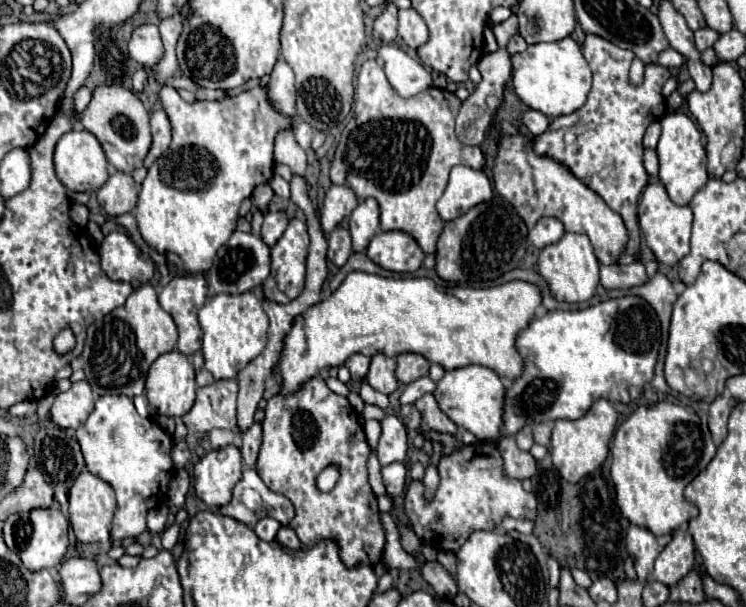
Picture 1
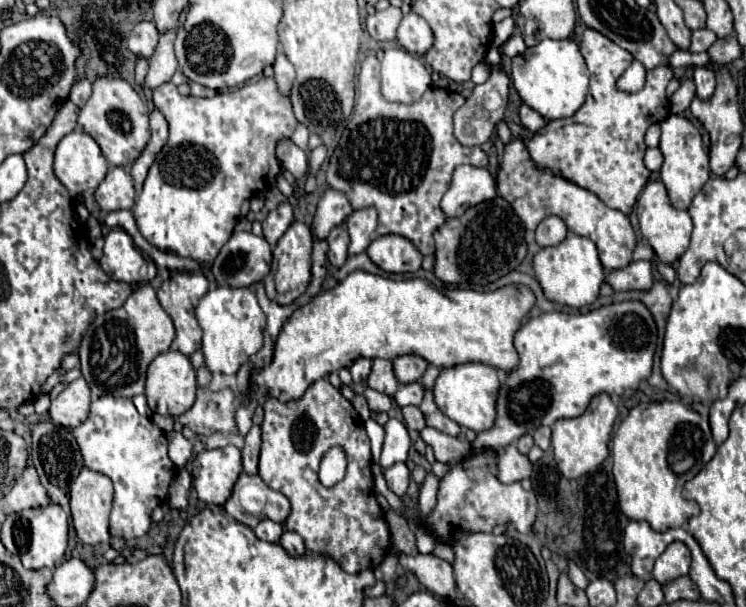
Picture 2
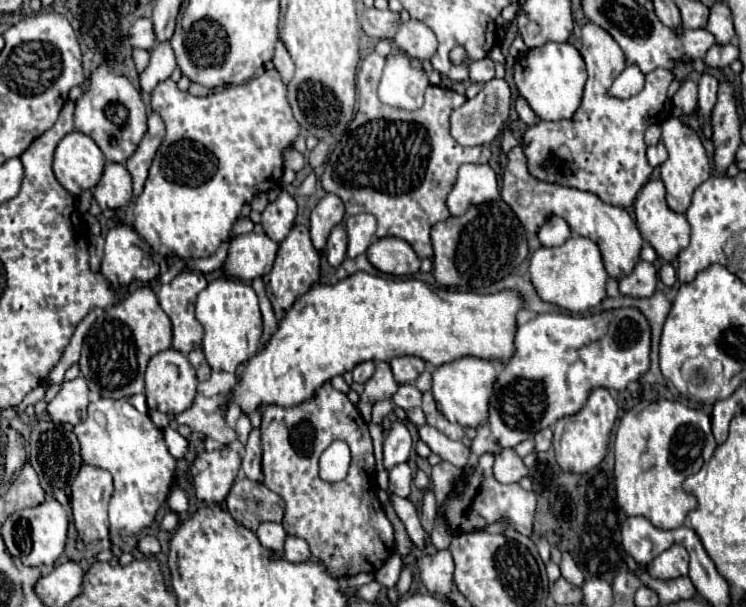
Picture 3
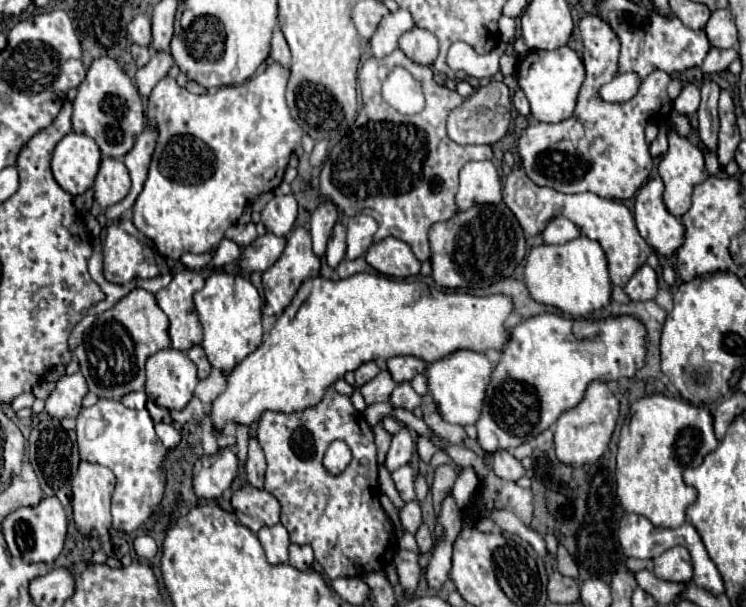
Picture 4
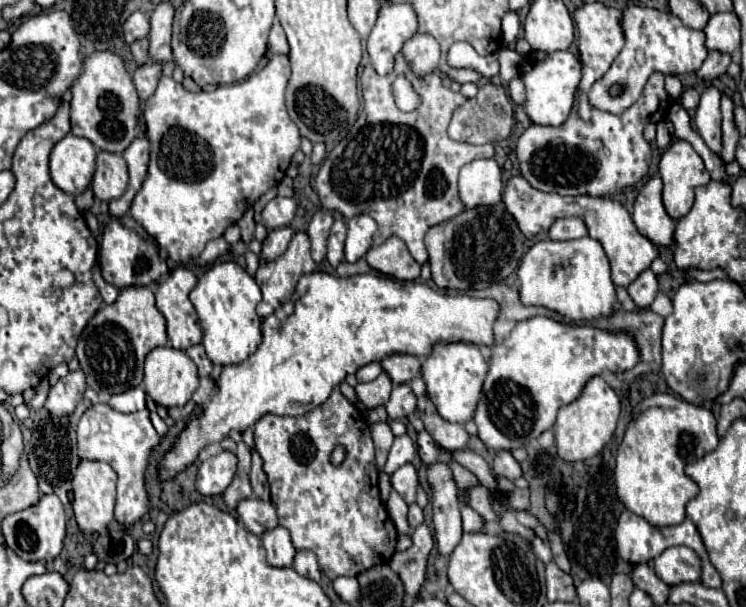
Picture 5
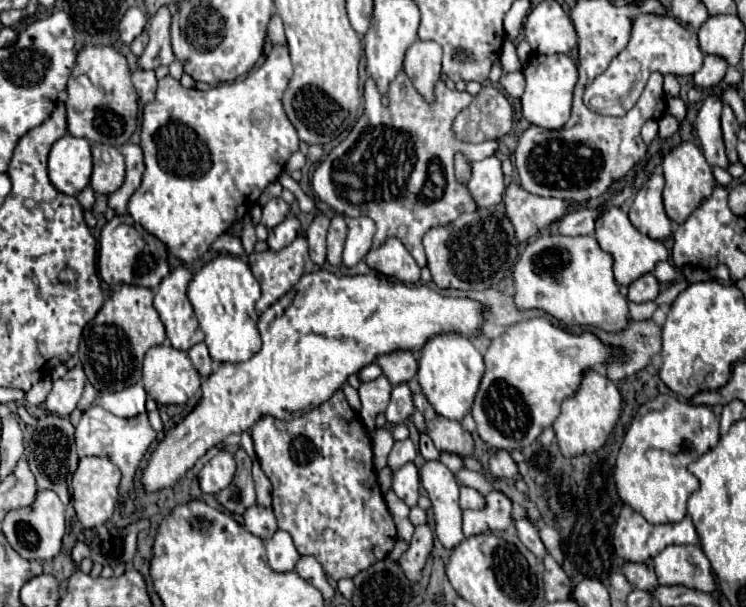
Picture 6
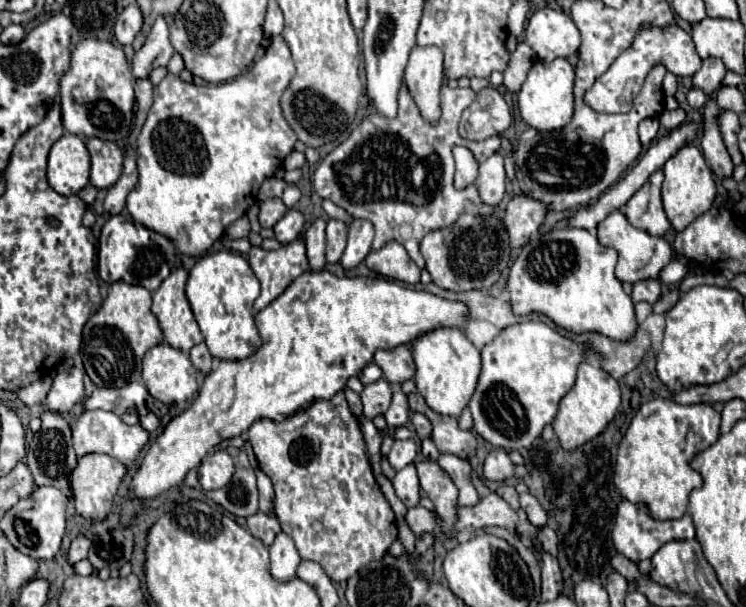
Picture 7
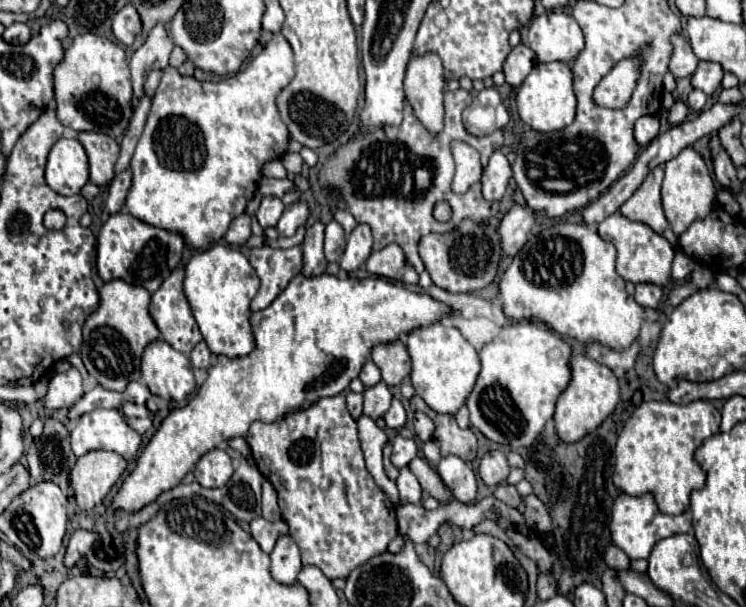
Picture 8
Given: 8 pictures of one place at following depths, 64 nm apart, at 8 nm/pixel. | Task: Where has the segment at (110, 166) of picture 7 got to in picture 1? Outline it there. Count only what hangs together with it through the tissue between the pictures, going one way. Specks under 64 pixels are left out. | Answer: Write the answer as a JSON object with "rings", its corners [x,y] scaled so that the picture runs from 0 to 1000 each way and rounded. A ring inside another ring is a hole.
{"rings":[[[150,283],[139,306],[129,316],[137,346],[145,356],[158,356],[166,349],[177,349],[182,339],[185,313],[174,287],[169,283]]]}

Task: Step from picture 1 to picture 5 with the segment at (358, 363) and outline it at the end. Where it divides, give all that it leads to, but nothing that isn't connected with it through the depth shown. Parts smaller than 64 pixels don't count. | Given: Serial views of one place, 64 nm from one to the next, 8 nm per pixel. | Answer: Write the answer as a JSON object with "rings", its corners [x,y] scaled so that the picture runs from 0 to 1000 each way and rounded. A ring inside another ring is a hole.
{"rings":[[[499,596],[499,600],[485,603],[485,606],[477,613],[477,623],[480,623],[480,629],[496,629],[496,626],[501,626],[504,619],[509,619],[509,613],[512,613],[512,603],[509,603],[507,596]]]}

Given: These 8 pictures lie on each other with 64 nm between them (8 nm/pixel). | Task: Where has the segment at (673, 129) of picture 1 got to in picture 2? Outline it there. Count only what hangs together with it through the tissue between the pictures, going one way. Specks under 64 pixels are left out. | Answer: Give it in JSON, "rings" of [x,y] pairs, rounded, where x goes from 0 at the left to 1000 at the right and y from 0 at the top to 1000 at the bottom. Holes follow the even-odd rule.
{"rings":[[[901,188],[890,201],[885,201],[885,208],[887,208],[885,247],[890,254],[890,270],[885,277],[885,290],[887,290],[887,300],[890,300],[893,313],[895,313],[895,326],[898,326],[901,339],[909,343],[909,346],[920,346],[925,339],[925,333],[928,333],[928,323],[952,293],[949,254],[944,247],[938,217],[933,214],[933,208],[925,198]]]}

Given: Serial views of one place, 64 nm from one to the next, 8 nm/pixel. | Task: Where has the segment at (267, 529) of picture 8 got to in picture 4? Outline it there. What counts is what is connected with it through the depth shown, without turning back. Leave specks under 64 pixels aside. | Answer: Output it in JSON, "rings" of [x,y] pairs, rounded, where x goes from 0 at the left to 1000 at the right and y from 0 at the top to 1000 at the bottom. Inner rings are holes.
{"rings":[[[335,797],[311,814],[311,837],[322,863],[346,876],[351,867],[367,867],[375,860],[375,830],[357,807],[343,807]]]}

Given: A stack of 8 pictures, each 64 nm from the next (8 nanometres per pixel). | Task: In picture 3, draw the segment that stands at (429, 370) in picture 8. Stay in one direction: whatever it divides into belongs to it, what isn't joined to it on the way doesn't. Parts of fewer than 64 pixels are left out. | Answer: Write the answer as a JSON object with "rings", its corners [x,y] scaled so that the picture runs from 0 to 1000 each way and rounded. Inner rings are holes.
{"rings":[[[619,586],[609,596],[584,603],[579,613],[579,649],[587,675],[617,702],[641,705],[651,695],[654,685],[654,656],[660,649],[660,636],[665,626],[665,606],[657,593],[638,586]]]}

